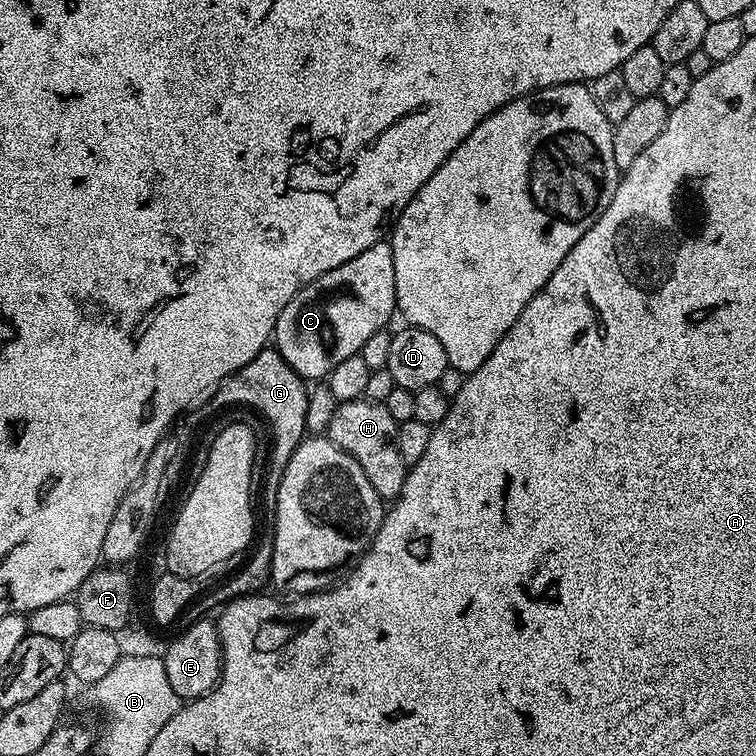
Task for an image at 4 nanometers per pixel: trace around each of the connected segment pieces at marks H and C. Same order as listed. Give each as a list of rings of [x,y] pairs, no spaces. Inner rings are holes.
[[[361,398],[337,403],[326,435],[330,442],[334,442],[334,446],[346,450],[346,454],[350,454],[354,462],[362,466],[366,478],[370,478],[370,486],[374,486],[381,498],[395,498],[399,496],[409,470],[409,465],[402,462],[402,454],[396,445],[399,429],[400,425],[383,403],[375,404],[372,400]]]
[[[381,242],[294,294],[276,323],[274,347],[305,381],[320,382],[338,362],[361,355],[396,311],[394,254],[391,243]]]

